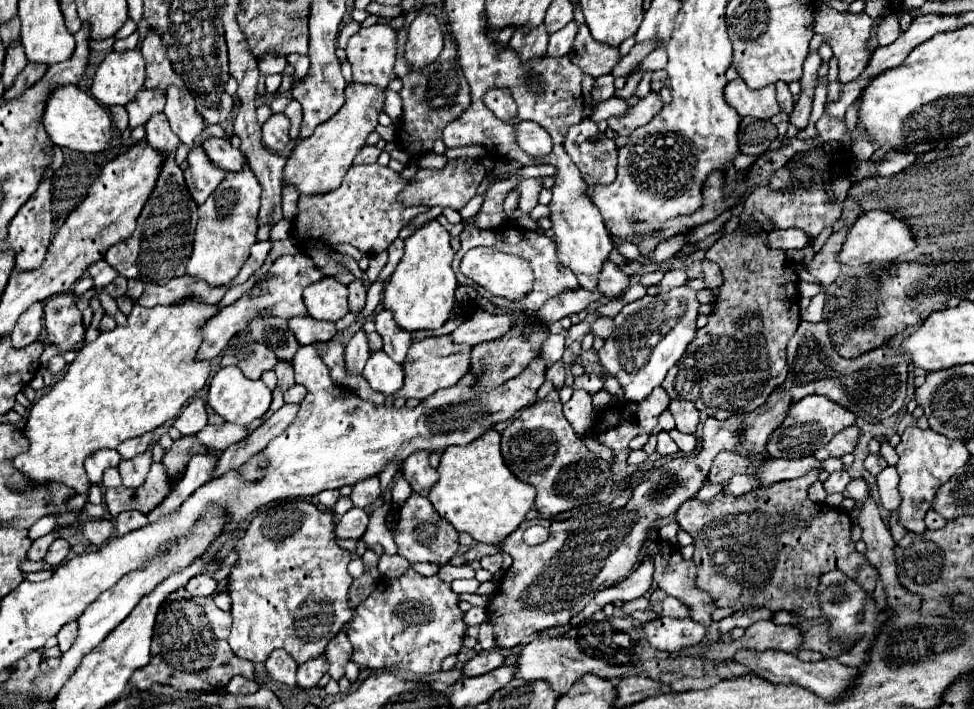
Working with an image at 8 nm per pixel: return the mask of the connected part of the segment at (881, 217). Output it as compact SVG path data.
M866 211L858 217L858 221L852 225L848 239L838 255L838 261L842 265L858 267L858 265L888 265L902 257L904 253L912 251L916 247L916 239L912 235L912 229L906 221L886 213L886 211Z

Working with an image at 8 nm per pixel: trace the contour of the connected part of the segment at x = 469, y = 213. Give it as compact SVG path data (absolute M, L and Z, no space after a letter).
M484 194L475 195L462 209L459 210L463 219L474 216L481 208L484 201Z

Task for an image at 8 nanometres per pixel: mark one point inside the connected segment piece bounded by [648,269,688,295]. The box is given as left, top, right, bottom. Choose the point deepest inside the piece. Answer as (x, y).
(675, 278)

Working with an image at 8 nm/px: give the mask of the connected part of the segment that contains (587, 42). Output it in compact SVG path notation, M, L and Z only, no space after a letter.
M586 25L578 27L578 33L568 57L574 65L578 65L584 73L592 77L608 75L614 69L614 65L620 61L618 49L600 45L600 41L592 41Z

